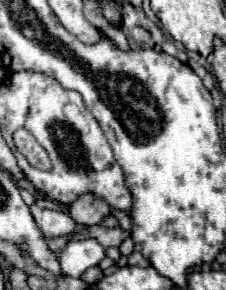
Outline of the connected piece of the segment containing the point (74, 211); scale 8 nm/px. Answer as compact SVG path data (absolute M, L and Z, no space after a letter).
M84 194L68 208L68 214L76 224L102 224L102 220L110 214L110 206L92 194Z

